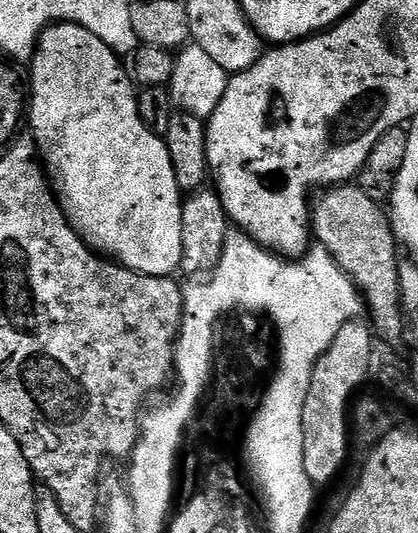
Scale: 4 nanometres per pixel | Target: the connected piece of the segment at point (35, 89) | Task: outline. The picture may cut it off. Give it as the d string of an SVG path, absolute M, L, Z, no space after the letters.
M54 24L40 36L30 67L31 131L47 175L52 179L52 191L74 231L93 252L111 257L124 268L147 276L172 276L182 262L184 200L174 178L168 147L144 125L138 114L138 89L128 77L121 57L82 26Z

